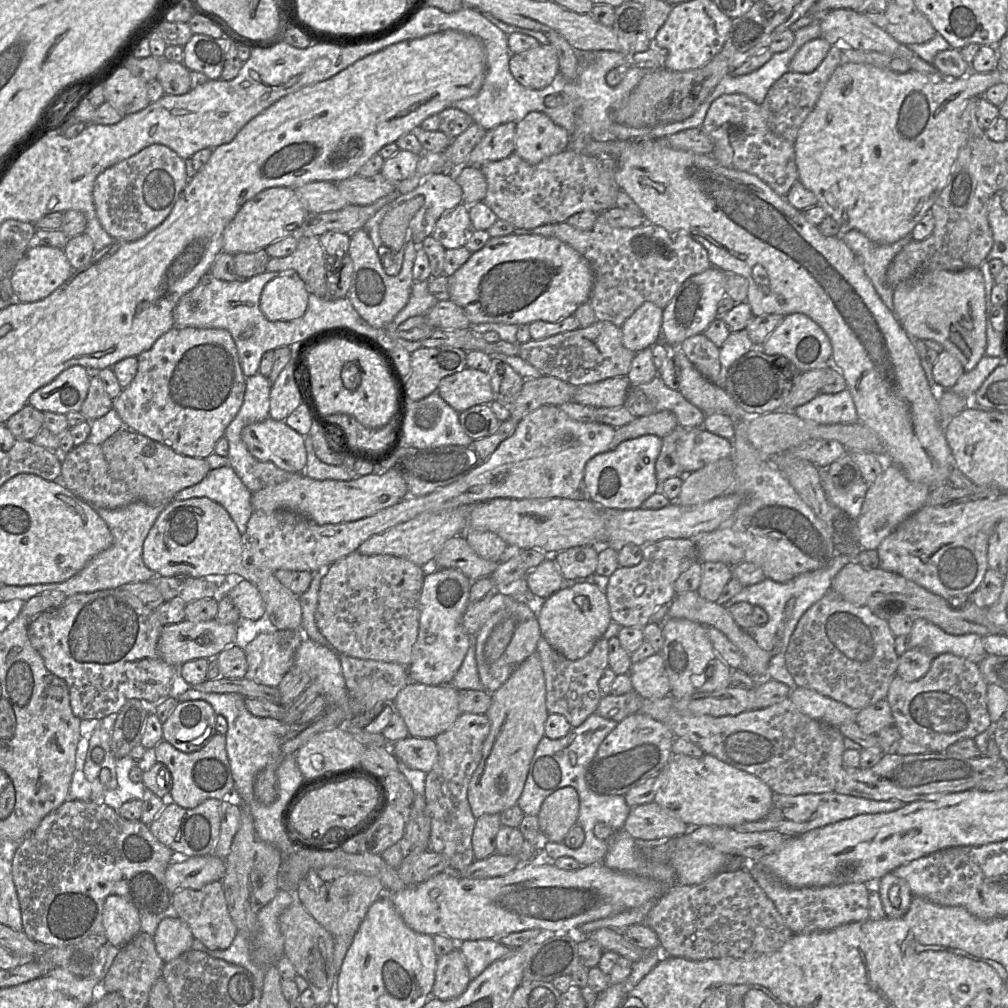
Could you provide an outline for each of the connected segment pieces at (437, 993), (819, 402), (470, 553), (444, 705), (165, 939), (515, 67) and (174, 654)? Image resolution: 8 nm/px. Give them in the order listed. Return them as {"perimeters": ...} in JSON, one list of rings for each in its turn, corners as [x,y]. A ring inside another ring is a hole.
{"perimeters":[[[[458,948],[437,958],[431,996],[450,1000],[460,996],[471,978],[465,960]]],[[[848,389],[837,394],[820,393],[793,412],[800,419],[816,424],[851,424],[858,421],[856,407]]],[[[457,535],[445,542],[434,559],[438,568],[455,568],[471,581],[491,575],[500,561],[486,560],[480,557],[468,544],[464,535]]],[[[410,681],[399,691],[392,705],[404,720],[409,735],[417,738],[434,739],[447,730],[461,714],[458,690],[451,685],[432,686]]],[[[179,917],[163,919],[152,936],[156,952],[164,963],[192,949],[194,936]]],[[[550,44],[511,55],[509,67],[522,86],[535,90],[550,85],[559,73],[558,57]]],[[[215,619],[210,621],[183,620],[163,626],[158,641],[158,652],[166,663],[179,668],[182,664],[198,658],[208,660],[215,658],[225,648],[234,645],[236,632],[236,624],[223,624]]]]}

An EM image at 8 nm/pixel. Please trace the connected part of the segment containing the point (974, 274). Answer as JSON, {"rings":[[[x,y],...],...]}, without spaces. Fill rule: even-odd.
{"rings":[[[967,268],[961,271],[920,271],[894,288],[893,304],[897,320],[910,336],[941,344],[945,351],[960,361],[964,372],[972,371],[985,355],[986,299],[984,277],[980,268]]]}

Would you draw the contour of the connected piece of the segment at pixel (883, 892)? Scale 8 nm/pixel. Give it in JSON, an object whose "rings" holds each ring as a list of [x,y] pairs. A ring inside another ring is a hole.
{"rings":[[[887,873],[874,884],[879,893],[883,909],[890,918],[900,918],[909,910],[913,895],[907,882]]]}

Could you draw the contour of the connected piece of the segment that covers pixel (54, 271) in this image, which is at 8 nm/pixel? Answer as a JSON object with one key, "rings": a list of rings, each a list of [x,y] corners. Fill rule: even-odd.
{"rings":[[[31,245],[16,261],[9,275],[16,299],[21,303],[32,303],[49,296],[74,274],[64,251],[55,247]]]}

